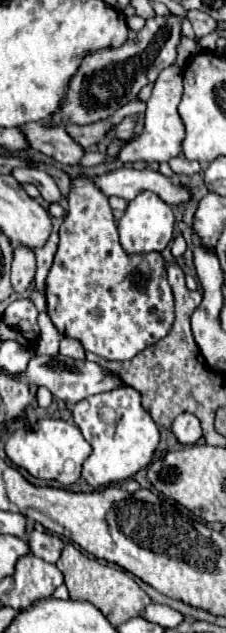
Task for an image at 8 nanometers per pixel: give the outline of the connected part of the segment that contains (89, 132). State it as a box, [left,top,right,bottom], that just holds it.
[65,120,113,148]

